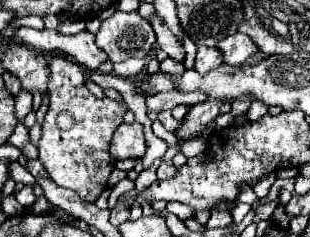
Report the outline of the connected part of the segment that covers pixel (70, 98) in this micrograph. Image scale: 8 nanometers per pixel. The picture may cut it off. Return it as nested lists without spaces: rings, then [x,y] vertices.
[[[64,56],[52,58],[48,80],[50,106],[44,116],[38,150],[40,162],[58,186],[74,190],[86,202],[96,202],[108,186],[108,176],[114,170],[116,160],[110,154],[110,140],[114,130],[122,124],[128,106],[122,100],[116,102],[110,98],[96,98],[88,92],[84,80],[86,78],[80,64]]]

